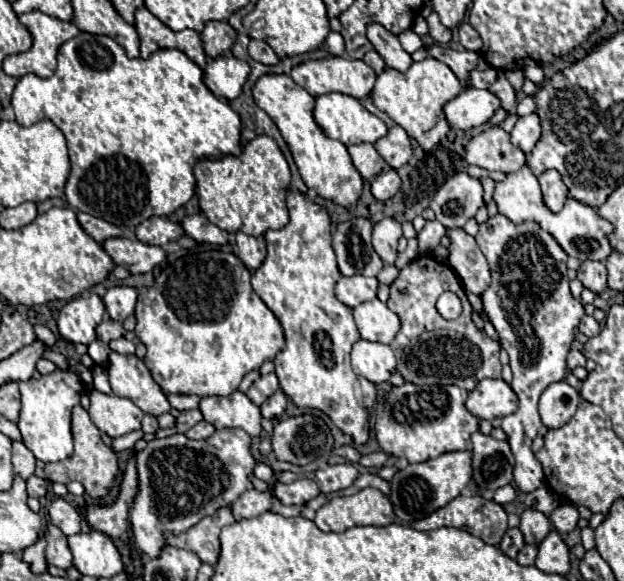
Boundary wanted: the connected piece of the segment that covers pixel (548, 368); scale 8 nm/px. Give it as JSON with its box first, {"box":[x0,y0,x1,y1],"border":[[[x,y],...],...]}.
{"box":[476,212,586,492],"border":[[[498,212],[480,224],[476,242],[488,258],[492,274],[490,286],[480,294],[482,308],[496,328],[502,348],[510,356],[510,368],[514,372],[510,386],[520,400],[518,410],[504,418],[502,430],[510,436],[508,444],[516,458],[514,482],[522,492],[532,492],[544,486],[542,466],[532,452],[534,436],[544,430],[544,426],[540,426],[540,416],[536,414],[538,398],[552,382],[566,378],[566,356],[586,312],[568,286],[568,254],[554,236],[542,230],[536,222],[514,224],[508,216]]]}

